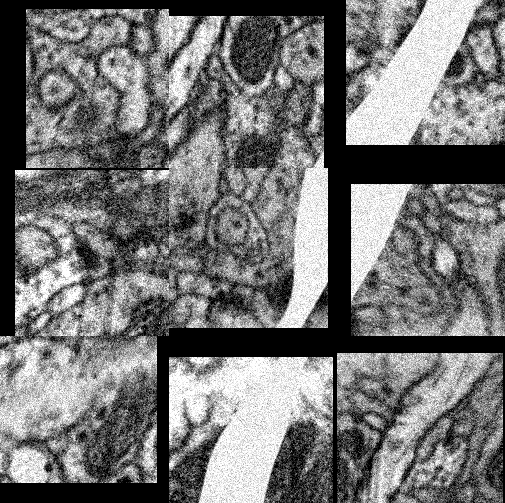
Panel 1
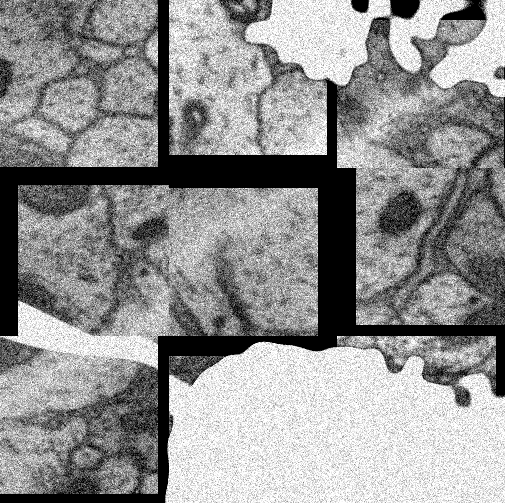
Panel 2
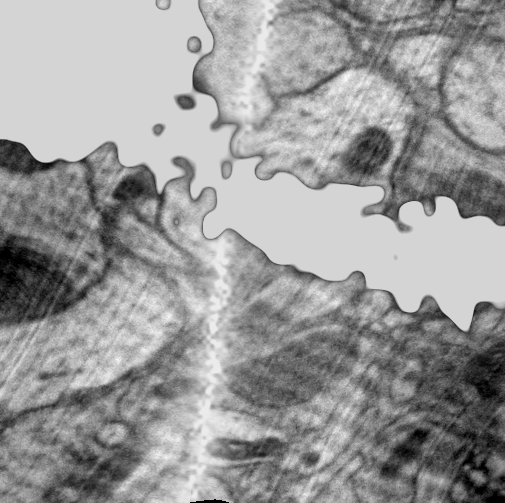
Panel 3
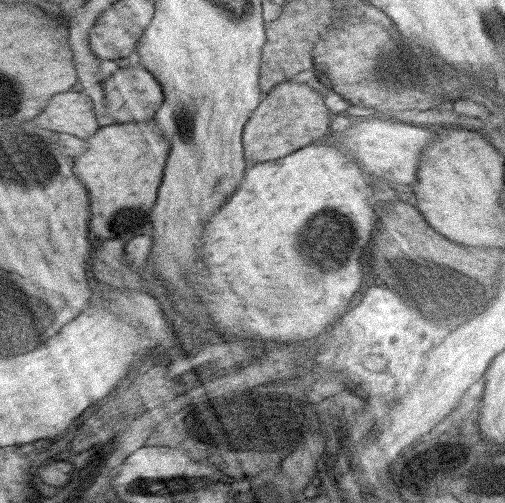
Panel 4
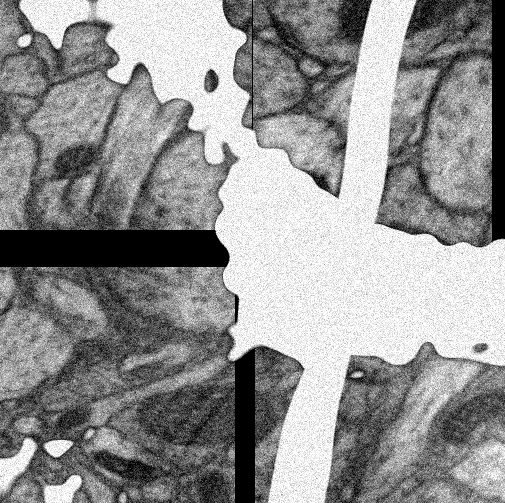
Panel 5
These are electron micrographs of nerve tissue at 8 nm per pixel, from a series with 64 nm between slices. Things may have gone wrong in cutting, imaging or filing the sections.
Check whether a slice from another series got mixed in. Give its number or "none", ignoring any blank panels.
1

